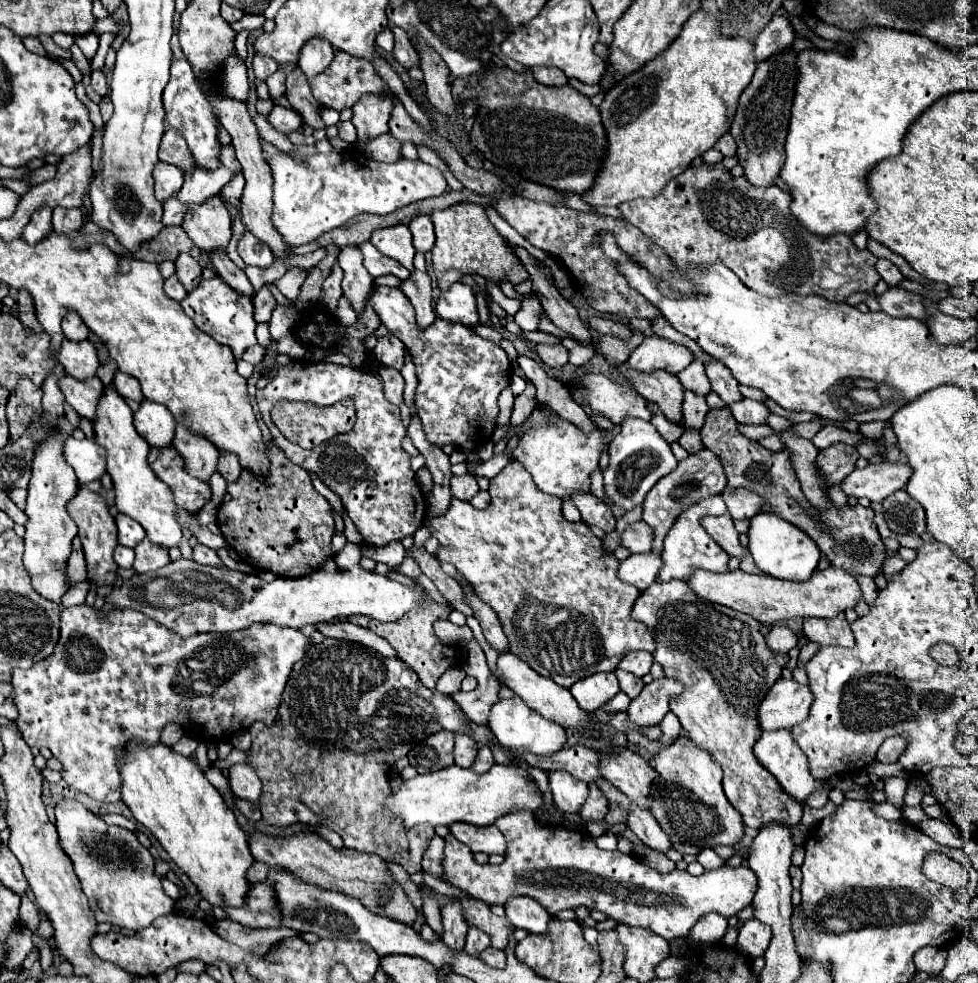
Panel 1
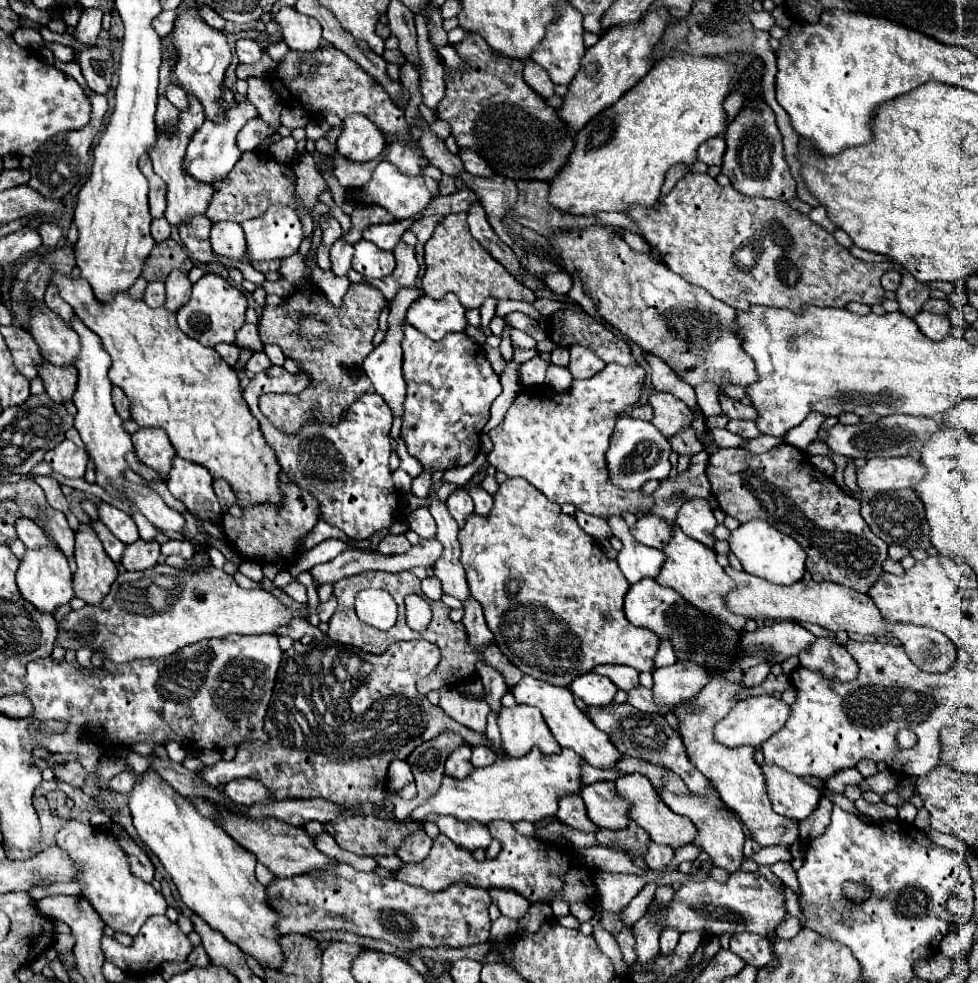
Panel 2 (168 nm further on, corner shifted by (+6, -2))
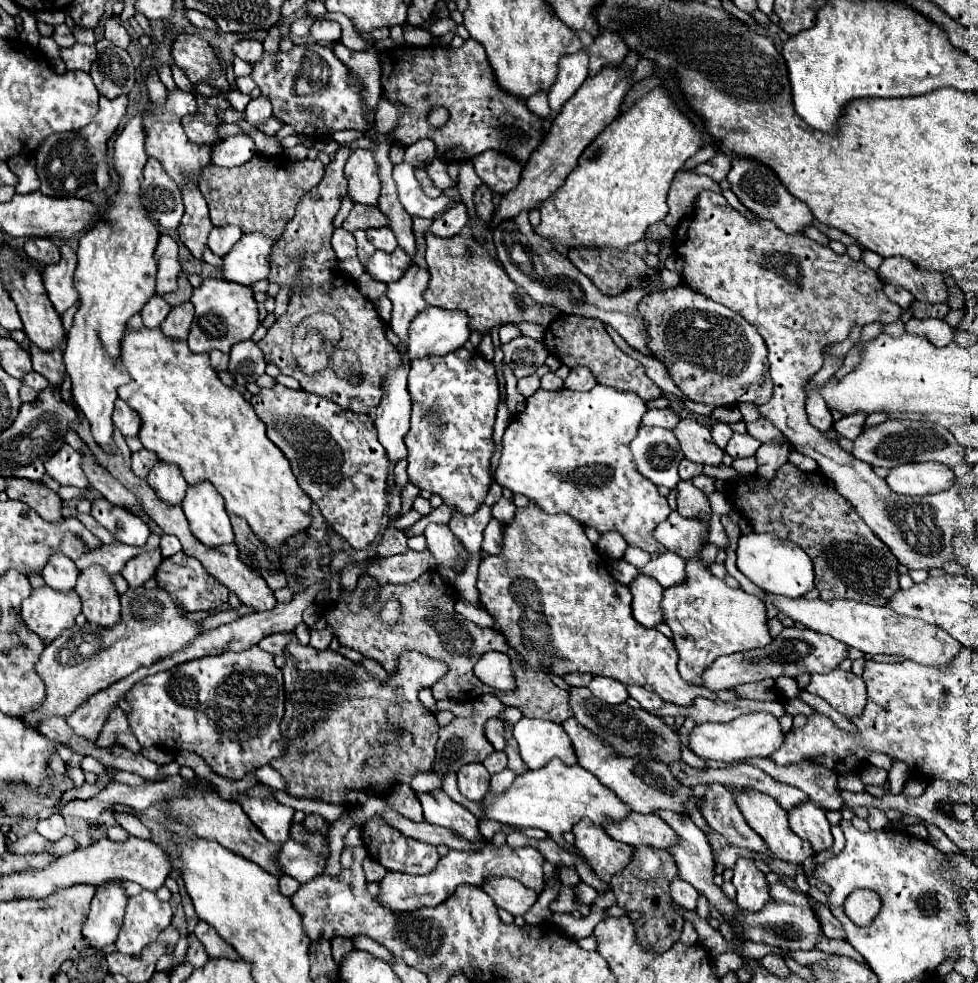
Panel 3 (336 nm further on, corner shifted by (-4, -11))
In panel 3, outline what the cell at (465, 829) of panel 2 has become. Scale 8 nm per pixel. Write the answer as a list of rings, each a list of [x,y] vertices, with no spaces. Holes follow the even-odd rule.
[[[433,790],[429,794],[417,794],[417,796],[421,800],[425,820],[429,824],[453,830],[467,842],[483,840],[479,832],[479,820],[467,808],[453,802],[443,790]]]

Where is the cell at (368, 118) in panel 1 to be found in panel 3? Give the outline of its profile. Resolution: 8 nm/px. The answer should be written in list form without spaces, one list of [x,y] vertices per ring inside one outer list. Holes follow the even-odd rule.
[[[357,148],[345,164],[345,178],[349,182],[349,198],[361,204],[377,204],[379,198],[379,164],[373,150]]]

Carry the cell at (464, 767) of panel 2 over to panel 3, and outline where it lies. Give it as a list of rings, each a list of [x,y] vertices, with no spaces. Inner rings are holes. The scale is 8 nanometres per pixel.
[[[469,762],[467,766],[461,766],[457,772],[457,784],[459,792],[467,800],[483,800],[483,796],[489,790],[491,774],[483,768],[481,762]]]

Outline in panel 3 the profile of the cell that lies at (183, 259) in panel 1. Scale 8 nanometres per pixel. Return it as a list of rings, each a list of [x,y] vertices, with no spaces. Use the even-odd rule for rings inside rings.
[[[183,302],[169,312],[169,316],[161,324],[161,330],[169,338],[187,338],[191,322],[193,322],[193,304]]]

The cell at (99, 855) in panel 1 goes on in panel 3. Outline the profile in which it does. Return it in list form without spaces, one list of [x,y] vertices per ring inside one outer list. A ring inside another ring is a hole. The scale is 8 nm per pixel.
[[[143,890],[127,902],[125,920],[117,938],[117,950],[123,954],[137,954],[143,946],[157,940],[157,936],[171,924],[173,910],[169,902],[157,898],[155,892]]]

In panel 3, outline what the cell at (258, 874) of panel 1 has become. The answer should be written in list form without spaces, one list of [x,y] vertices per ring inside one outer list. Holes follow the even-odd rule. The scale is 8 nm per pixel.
[[[281,876],[281,878],[279,878],[279,892],[281,892],[283,896],[295,894],[297,888],[299,888],[299,882],[297,882],[295,878],[291,878],[291,876]]]

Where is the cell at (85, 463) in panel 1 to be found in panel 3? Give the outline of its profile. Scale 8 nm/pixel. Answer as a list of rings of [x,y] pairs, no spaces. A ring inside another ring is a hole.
[[[65,444],[55,456],[47,460],[45,470],[61,486],[77,486],[77,488],[89,486],[87,476],[83,474],[83,456],[69,444]]]

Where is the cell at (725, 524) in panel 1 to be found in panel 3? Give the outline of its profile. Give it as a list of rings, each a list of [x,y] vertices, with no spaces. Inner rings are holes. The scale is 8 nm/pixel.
[[[681,480],[677,484],[679,496],[677,496],[677,512],[685,518],[699,518],[709,522],[711,520],[711,504],[707,496],[695,488],[691,482]]]

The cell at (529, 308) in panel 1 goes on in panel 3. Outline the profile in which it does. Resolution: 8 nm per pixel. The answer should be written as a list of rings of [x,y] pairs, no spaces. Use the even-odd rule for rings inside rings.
[[[527,336],[513,338],[509,344],[503,344],[501,348],[505,352],[505,362],[511,366],[517,378],[535,374],[545,364],[545,358],[549,354],[543,342],[537,342]]]

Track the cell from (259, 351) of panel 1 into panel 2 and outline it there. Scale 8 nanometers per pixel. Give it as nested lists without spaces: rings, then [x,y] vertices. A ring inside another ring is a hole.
[[[221,343],[221,345],[215,345],[215,351],[219,353],[219,357],[229,363],[231,367],[237,363],[239,359],[239,349],[235,345],[227,345],[227,343]]]

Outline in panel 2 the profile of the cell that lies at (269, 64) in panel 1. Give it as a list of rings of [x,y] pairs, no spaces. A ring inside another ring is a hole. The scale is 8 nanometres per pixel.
[[[239,39],[235,43],[235,53],[237,53],[241,63],[255,63],[255,61],[259,61],[263,49],[253,39]]]

